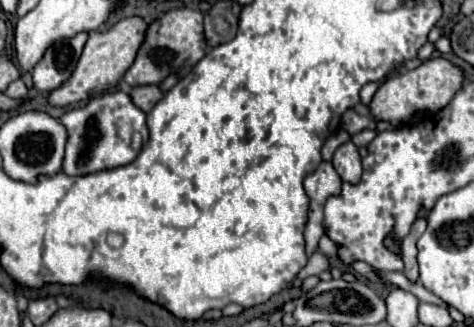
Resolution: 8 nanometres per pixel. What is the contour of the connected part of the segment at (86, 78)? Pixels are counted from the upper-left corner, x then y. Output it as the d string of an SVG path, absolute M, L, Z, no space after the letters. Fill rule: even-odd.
M126 17L126 19L118 21L116 25L112 25L104 33L98 33L98 31L90 33L90 37L86 41L86 47L82 51L82 57L80 57L70 81L66 81L66 85L62 85L62 89L56 89L54 93L48 95L50 103L56 105L56 107L64 107L64 105L88 99L96 93L114 89L118 85L118 81L124 77L126 69L134 63L136 53L138 53L142 41L146 37L146 29L148 29L146 19Z

